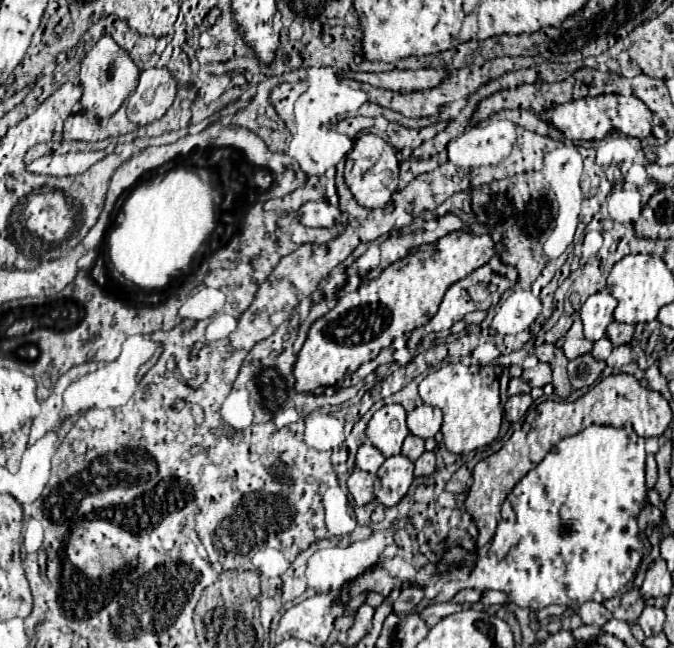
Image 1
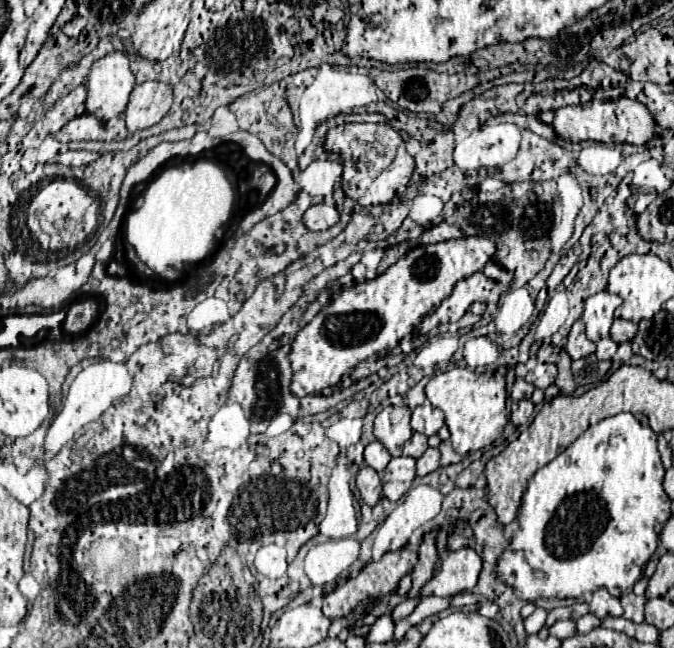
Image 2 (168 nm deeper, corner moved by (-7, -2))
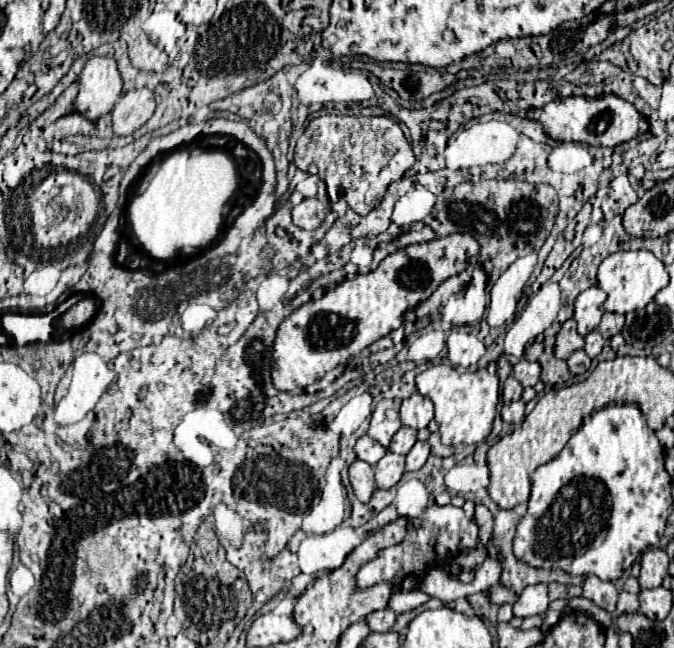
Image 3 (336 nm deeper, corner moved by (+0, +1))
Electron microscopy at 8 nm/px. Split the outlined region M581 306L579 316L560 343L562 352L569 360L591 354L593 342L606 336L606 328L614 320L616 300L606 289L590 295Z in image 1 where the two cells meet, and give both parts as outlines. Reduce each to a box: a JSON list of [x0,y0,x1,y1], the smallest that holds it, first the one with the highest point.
[[579,289,616,342],[560,317,593,360]]

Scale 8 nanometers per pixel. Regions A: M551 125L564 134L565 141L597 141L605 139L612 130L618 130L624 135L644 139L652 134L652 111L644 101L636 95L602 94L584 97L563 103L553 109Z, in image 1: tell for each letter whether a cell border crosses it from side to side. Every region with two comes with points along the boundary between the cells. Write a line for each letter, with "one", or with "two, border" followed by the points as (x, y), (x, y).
A: one

